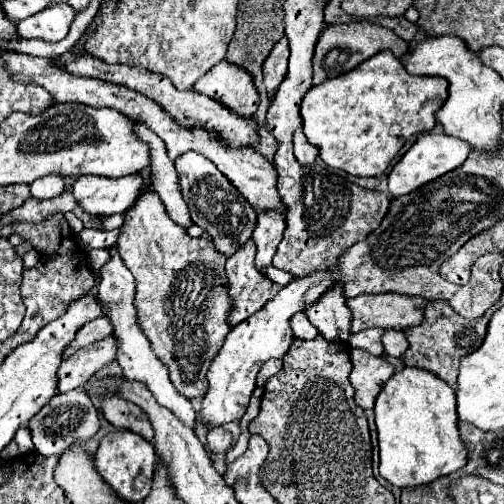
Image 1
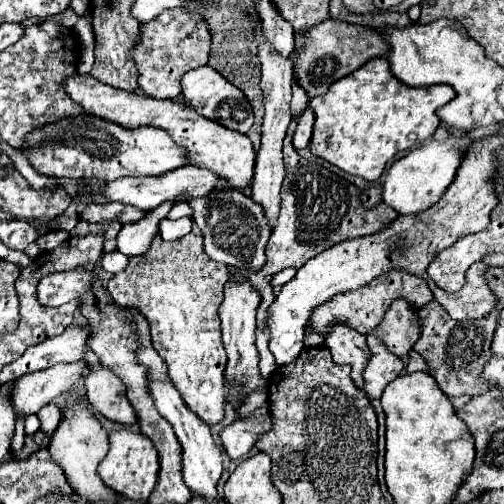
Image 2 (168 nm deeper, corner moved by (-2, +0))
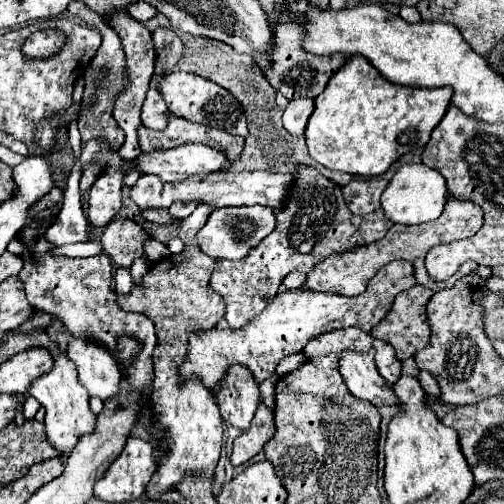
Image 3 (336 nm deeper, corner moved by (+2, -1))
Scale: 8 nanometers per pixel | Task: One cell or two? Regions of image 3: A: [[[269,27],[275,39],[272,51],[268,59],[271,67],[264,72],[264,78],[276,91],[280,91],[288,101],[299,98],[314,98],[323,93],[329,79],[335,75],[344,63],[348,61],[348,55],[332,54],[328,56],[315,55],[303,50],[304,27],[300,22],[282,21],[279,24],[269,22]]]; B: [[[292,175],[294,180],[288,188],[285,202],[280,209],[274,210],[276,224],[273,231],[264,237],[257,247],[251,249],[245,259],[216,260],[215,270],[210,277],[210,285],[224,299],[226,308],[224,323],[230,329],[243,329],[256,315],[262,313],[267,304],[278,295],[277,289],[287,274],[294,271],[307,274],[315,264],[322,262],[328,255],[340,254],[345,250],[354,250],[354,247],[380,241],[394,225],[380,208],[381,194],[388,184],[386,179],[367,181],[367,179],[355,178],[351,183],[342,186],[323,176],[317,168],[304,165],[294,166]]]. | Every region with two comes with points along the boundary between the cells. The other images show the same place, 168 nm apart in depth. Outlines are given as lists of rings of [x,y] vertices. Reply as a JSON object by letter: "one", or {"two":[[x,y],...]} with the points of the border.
{"A":"one","B":{"two":[[343,186],[342,194],[344,201],[354,214],[366,214],[379,208]]}}

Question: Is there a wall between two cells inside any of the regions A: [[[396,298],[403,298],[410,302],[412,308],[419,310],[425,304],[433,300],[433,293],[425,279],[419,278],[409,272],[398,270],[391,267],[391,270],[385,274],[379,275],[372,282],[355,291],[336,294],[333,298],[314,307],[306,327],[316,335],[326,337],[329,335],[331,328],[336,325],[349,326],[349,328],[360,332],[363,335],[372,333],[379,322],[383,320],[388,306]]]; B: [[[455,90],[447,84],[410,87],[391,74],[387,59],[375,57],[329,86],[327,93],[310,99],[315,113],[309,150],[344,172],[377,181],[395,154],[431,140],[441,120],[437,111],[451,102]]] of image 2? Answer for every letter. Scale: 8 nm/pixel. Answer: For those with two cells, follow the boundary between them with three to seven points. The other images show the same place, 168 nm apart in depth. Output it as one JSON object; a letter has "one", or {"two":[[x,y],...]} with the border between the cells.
{"A":"one","B":"one"}

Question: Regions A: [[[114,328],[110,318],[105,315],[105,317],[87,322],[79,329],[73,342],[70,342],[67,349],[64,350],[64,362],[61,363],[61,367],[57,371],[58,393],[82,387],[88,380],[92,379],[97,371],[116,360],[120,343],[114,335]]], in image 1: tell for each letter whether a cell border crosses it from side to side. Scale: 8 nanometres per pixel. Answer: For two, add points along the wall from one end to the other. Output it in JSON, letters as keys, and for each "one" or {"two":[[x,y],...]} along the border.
{"A":{"two":[[113,334],[110,333],[97,341],[84,345],[64,359]]}}

